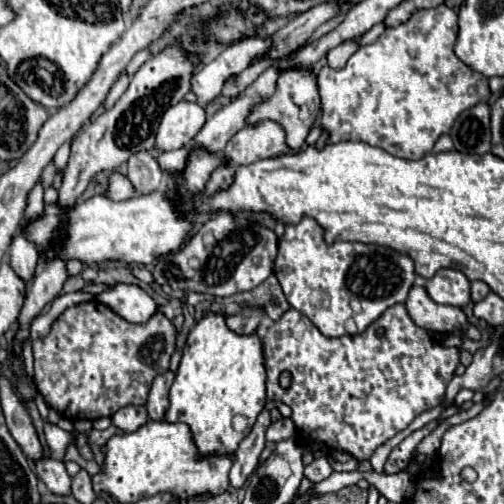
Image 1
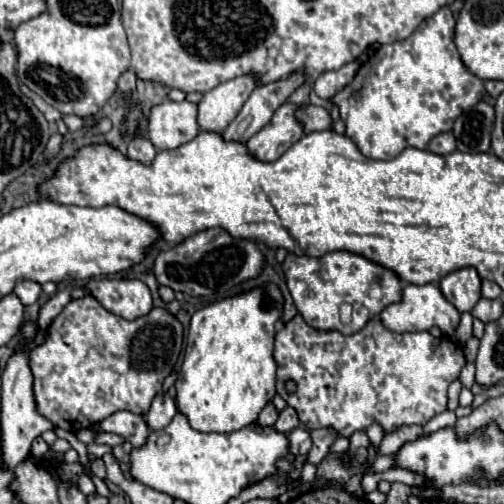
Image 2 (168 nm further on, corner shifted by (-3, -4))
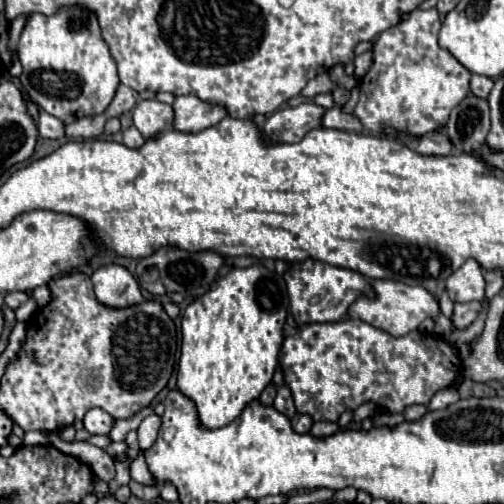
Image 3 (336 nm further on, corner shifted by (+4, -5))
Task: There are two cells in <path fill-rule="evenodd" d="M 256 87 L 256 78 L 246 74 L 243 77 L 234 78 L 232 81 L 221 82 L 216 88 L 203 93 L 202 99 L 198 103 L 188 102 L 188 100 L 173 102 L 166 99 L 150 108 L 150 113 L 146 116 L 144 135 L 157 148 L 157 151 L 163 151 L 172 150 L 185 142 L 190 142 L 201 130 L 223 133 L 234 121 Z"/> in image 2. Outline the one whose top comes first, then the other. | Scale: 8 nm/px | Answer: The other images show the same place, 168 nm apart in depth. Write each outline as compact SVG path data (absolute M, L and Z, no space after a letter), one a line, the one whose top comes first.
M246 74L232 81L221 82L216 88L203 93L197 103L199 131L223 133L227 130L256 87L256 78Z
M166 99L152 106L149 112L144 135L157 151L177 148L196 138L199 133L197 103Z

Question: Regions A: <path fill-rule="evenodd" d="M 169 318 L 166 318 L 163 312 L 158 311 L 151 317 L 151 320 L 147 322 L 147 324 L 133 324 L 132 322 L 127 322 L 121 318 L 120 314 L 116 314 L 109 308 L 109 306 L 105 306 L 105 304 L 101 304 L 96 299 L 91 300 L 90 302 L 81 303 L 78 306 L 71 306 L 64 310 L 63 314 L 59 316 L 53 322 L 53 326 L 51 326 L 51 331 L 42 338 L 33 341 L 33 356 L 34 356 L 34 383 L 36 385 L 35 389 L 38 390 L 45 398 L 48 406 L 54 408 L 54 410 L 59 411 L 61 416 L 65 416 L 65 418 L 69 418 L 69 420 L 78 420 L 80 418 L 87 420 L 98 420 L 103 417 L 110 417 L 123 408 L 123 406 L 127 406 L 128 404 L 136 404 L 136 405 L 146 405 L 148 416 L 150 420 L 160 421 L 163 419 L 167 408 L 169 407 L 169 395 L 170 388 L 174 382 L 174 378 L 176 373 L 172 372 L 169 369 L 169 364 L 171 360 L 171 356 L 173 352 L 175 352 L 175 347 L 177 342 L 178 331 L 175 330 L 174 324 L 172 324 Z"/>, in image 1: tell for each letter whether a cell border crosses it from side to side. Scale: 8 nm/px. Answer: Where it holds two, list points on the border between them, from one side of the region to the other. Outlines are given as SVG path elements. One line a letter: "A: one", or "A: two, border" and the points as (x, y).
A: two, border (169, 370), (167, 369), (159, 373), (152, 380), (146, 397), (146, 404)

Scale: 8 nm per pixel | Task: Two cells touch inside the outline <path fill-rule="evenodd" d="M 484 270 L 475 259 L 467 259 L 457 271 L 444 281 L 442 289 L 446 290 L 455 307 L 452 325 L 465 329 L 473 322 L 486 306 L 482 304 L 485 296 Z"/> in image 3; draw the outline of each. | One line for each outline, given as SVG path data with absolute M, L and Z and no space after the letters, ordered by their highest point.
M467 259L457 271L444 281L442 289L446 290L453 303L467 303L484 300L485 296L484 270L481 270L475 259Z
M471 301L467 303L454 303L455 307L452 316L452 325L457 329L465 329L473 322L486 306L480 301Z

